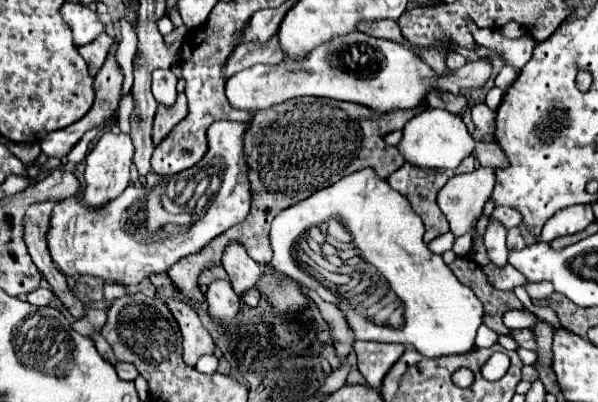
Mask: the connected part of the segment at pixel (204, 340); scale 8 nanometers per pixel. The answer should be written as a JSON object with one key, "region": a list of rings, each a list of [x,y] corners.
{"region":[[[168,298],[164,300],[172,316],[176,318],[180,332],[184,336],[184,362],[194,367],[202,354],[214,352],[214,342],[208,334],[208,330],[202,326],[194,306],[180,298]]]}

